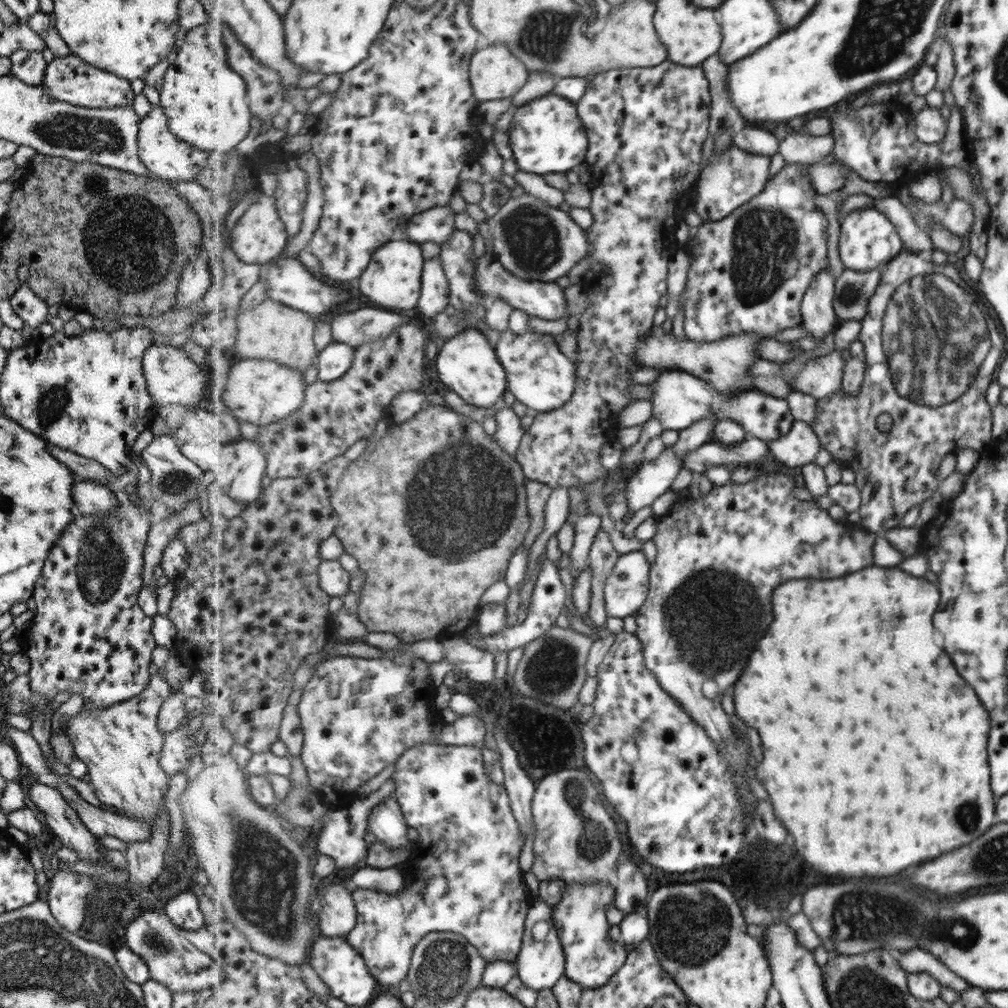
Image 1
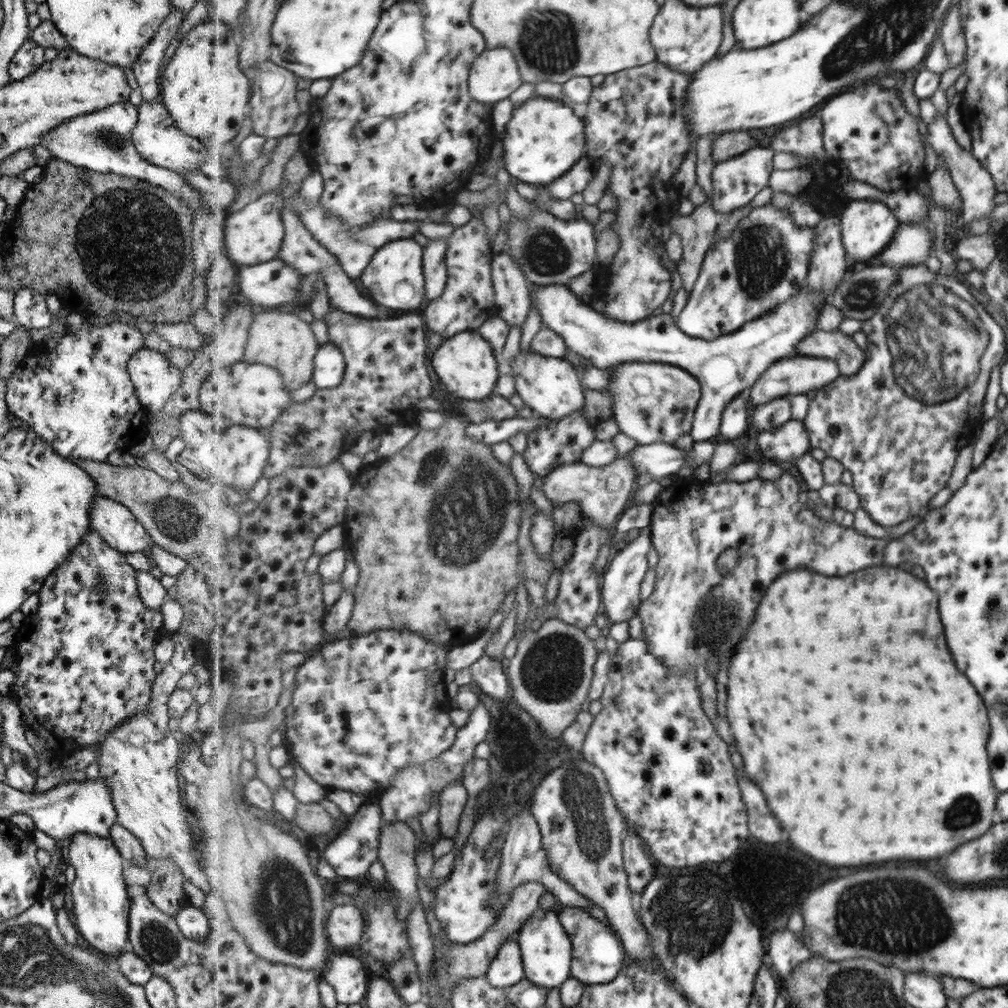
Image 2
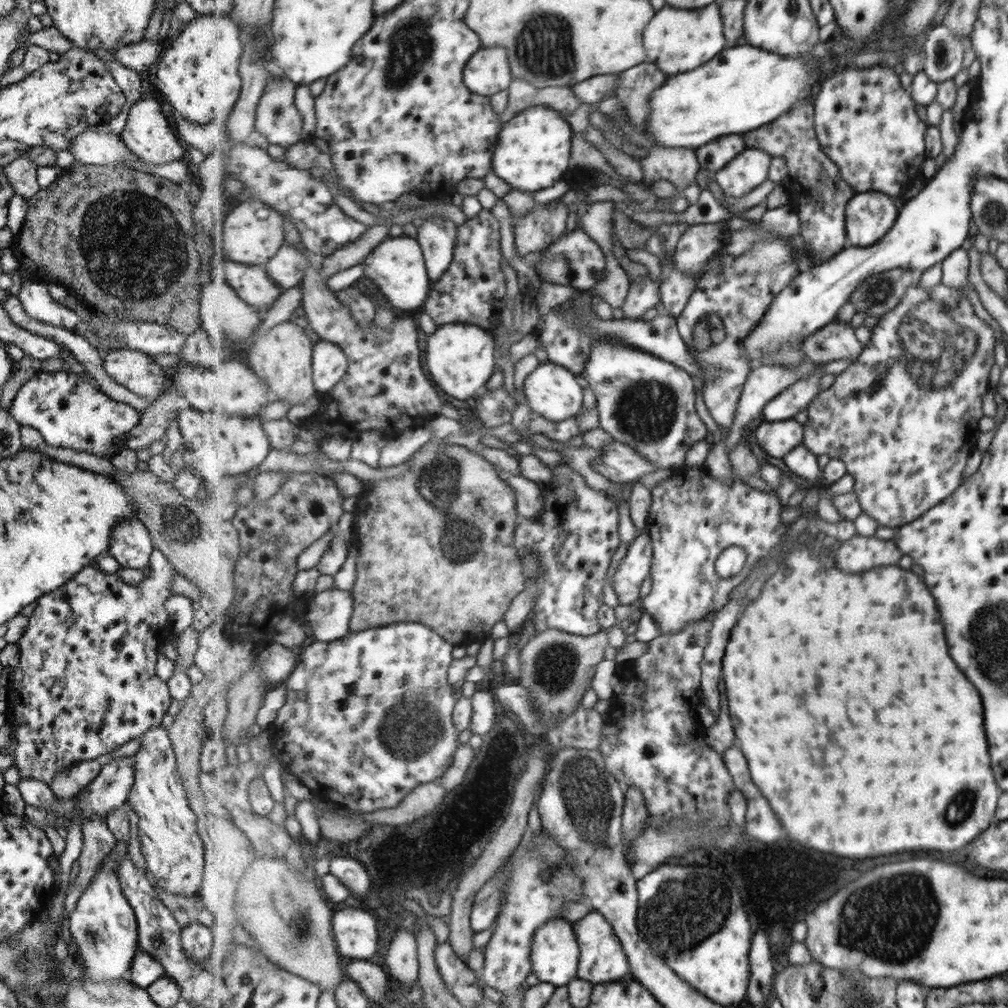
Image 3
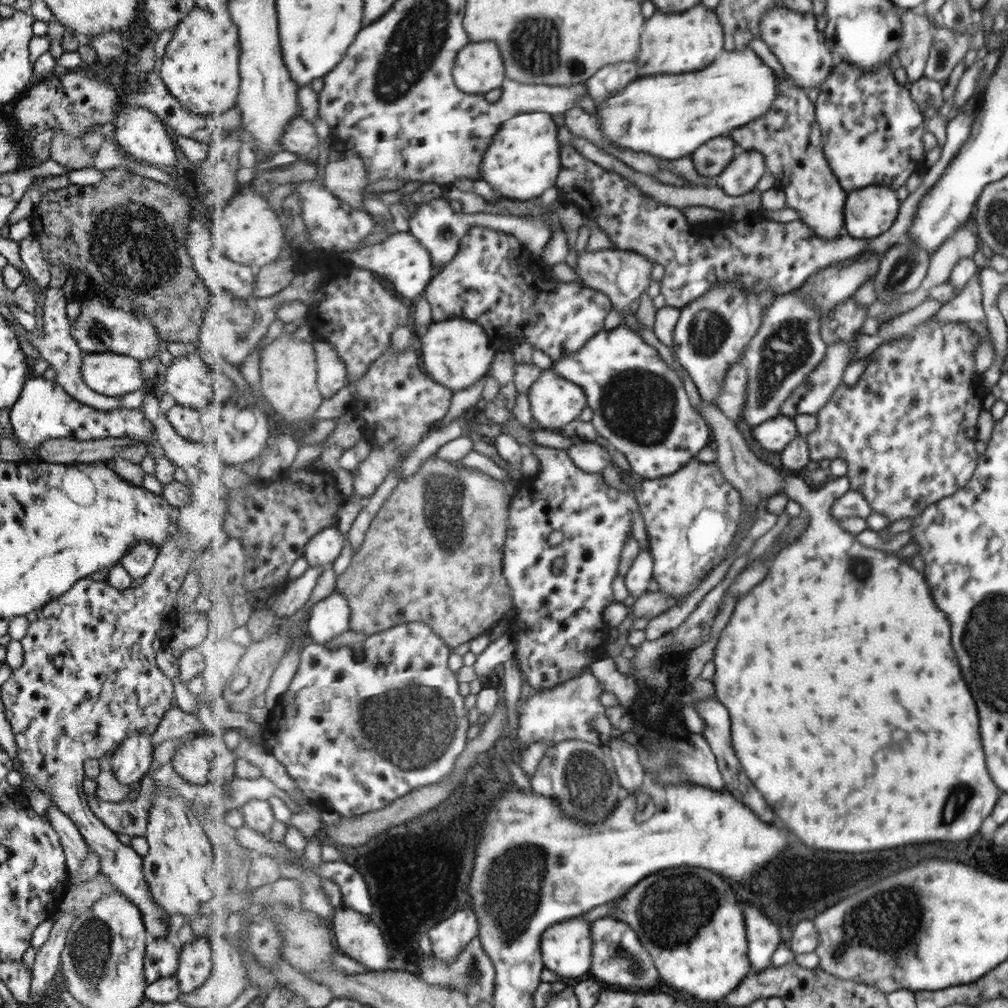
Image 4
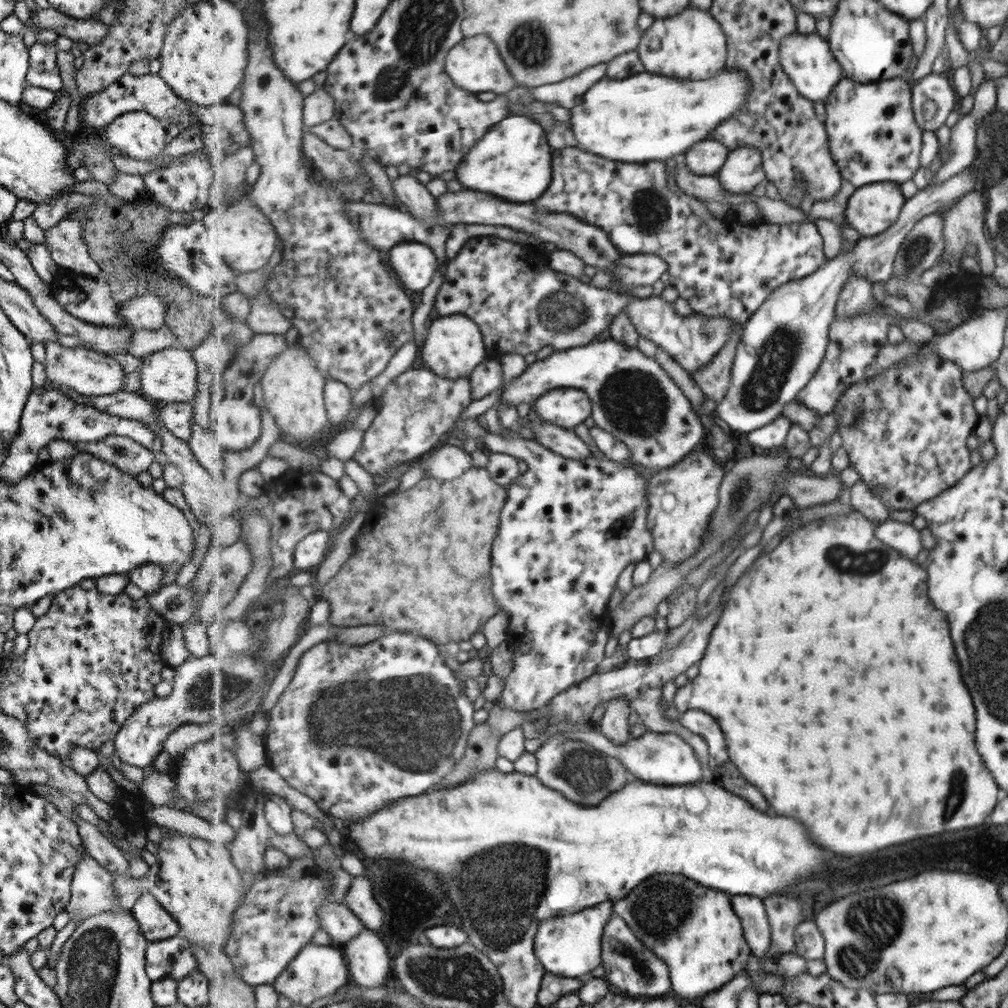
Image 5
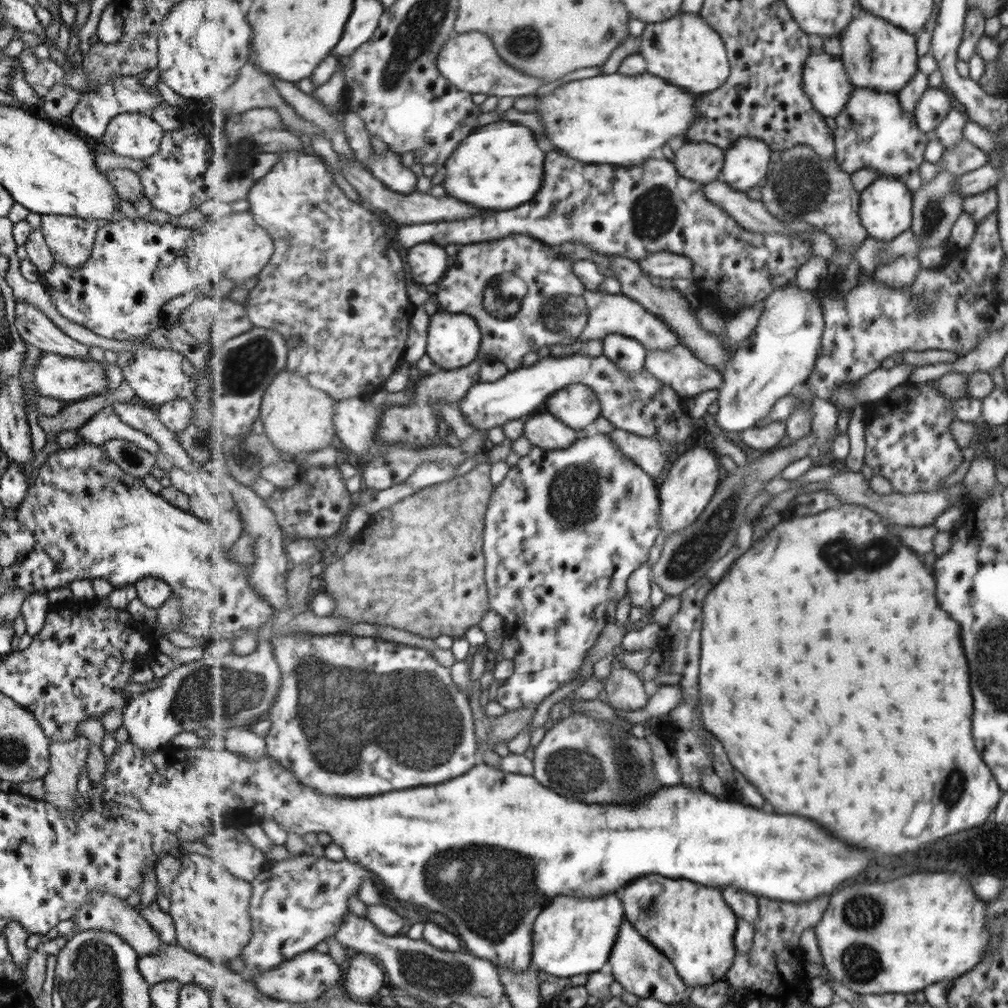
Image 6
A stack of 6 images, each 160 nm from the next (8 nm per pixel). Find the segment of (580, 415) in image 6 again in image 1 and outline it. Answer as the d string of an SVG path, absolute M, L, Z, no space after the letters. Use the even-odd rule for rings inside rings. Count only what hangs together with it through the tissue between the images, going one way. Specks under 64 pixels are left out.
M508 329L503 332L503 338L495 348L501 364L508 372L509 391L517 401L539 413L548 413L563 408L573 400L577 388L576 365L559 350L551 334L530 331L516 334Z

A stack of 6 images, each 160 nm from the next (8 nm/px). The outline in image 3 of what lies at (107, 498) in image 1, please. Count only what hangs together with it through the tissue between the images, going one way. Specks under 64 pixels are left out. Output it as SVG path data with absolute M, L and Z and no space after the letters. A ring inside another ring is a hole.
M125 517L109 531L109 544L105 552L122 567L143 569L148 566L153 546L147 529L135 517Z

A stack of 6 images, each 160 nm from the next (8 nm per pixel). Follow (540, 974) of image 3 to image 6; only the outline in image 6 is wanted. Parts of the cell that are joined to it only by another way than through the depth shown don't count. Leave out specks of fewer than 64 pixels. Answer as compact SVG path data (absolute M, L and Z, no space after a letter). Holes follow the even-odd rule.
M611 893L605 896L584 896L560 894L553 902L546 906L537 917L534 925L534 954L532 964L541 971L559 978L576 977L579 974L596 973L609 962L612 952L616 948L621 925L626 919L624 902L621 893Z

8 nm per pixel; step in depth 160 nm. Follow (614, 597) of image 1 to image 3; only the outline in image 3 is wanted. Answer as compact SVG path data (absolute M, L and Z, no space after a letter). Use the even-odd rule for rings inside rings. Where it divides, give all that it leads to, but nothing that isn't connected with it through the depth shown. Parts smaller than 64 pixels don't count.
M643 529L627 548L613 577L613 589L619 596L619 604L632 604L641 596L643 580L652 574L653 559L652 536L648 529Z

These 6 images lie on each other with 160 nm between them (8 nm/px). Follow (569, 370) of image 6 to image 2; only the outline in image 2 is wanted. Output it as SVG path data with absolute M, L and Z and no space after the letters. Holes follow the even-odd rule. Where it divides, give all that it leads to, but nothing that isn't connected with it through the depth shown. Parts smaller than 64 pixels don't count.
M629 362L609 368L612 381L607 386L607 392L613 396L614 416L621 433L634 438L639 445L664 442L674 445L677 439L692 432L694 414L703 395L701 383L688 370L664 363Z

